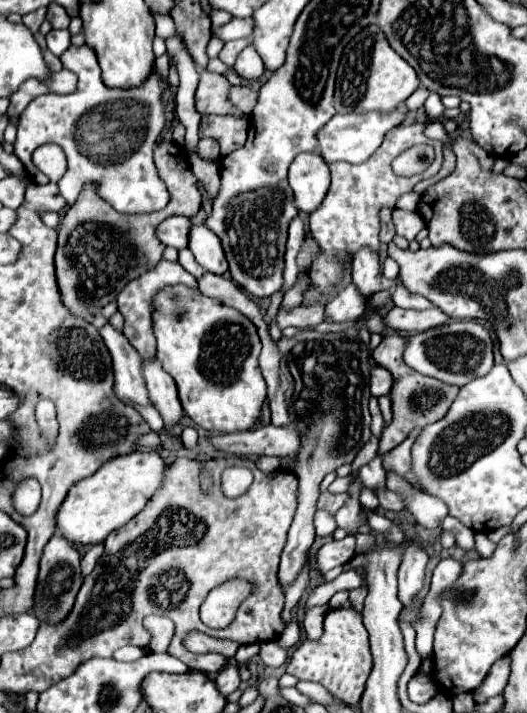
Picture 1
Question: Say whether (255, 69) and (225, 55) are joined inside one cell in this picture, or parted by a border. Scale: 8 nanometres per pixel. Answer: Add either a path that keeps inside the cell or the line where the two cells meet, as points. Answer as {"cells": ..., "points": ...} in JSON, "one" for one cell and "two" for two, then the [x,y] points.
{"cells":"two","points":[[233,69],[237,57],[239,56],[239,53],[241,53],[242,50],[245,50],[245,47],[247,45],[252,44]]}

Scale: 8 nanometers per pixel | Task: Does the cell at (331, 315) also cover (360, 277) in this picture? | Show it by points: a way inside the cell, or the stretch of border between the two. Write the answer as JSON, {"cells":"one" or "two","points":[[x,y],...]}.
{"cells":"two","points":[[350,284],[353,284],[354,288],[357,288],[357,291],[366,300]]}

